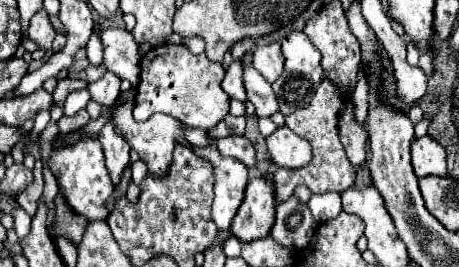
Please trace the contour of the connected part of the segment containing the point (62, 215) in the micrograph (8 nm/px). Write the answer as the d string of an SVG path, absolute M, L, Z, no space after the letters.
M59 190L57 198L55 198L55 220L53 220L53 226L51 226L51 238L57 240L57 238L69 238L73 240L75 244L81 242L83 238L83 232L85 232L85 226L87 226L87 218L77 214L63 198L63 192Z

